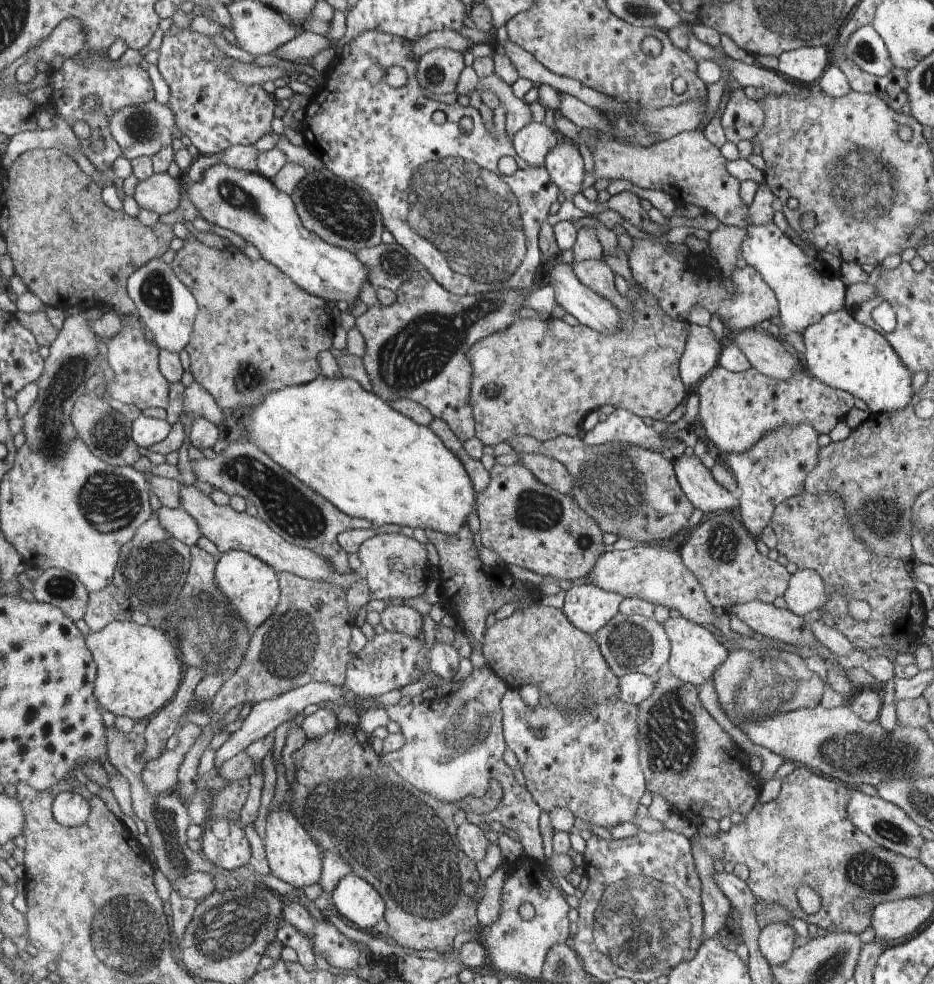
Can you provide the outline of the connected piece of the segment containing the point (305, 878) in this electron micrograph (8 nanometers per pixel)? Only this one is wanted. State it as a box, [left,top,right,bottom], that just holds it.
[265,810,320,888]

